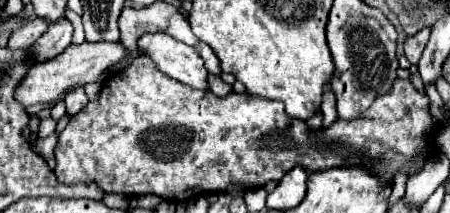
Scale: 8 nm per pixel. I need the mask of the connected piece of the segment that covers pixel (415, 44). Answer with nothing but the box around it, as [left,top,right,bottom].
[404,27,430,65]

